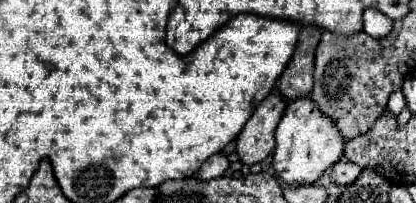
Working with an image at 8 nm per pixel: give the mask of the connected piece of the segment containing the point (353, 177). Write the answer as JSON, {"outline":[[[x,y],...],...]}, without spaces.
{"outline":[[[339,161],[339,163],[333,165],[331,175],[333,175],[333,181],[335,181],[335,183],[339,183],[339,185],[349,185],[349,183],[357,181],[357,177],[359,177],[361,171],[363,171],[363,169],[357,167],[355,163],[343,163],[343,161]]]}

